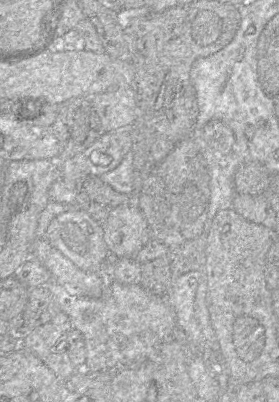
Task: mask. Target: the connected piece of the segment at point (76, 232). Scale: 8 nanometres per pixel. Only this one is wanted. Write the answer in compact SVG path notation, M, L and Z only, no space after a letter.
M71 210L59 214L50 222L45 238L78 268L103 273L103 261L109 252L104 241L103 228L101 223L94 220L85 210Z

